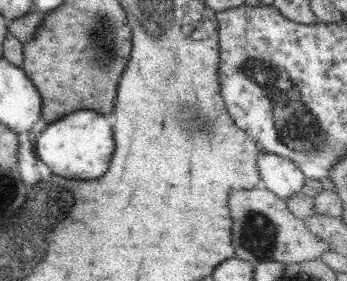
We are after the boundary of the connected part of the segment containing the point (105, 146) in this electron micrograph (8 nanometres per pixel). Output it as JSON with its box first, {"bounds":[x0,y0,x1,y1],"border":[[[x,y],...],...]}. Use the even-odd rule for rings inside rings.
{"bounds":[34,109,114,181],"border":[[[89,109],[69,113],[69,116],[47,124],[47,128],[40,132],[35,139],[34,153],[53,175],[84,181],[99,178],[106,173],[114,149],[109,122],[112,122],[110,117],[97,116]]]}

